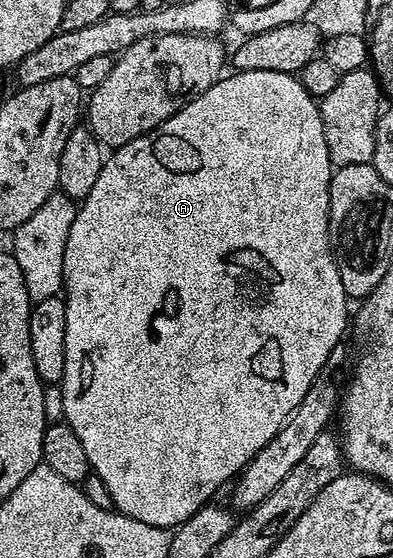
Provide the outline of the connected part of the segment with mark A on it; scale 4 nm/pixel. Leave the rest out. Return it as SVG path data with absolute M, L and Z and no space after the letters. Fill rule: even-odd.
M237 71L225 74L217 83L210 85L206 93L194 97L178 113L174 113L162 125L158 125L153 131L148 131L142 137L134 137L126 145L115 148L105 158L102 165L102 173L98 173L98 181L86 193L84 199L79 200L78 210L74 217L74 225L70 225L70 237L66 237L66 253L64 254L64 286L62 298L66 305L66 373L62 388L64 391L64 416L63 418L78 433L78 441L82 441L82 449L86 449L86 457L90 457L92 474L102 477L106 489L110 489L110 497L115 510L126 517L134 517L134 521L146 521L146 525L175 529L189 519L199 507L205 506L208 499L223 483L231 484L244 470L246 464L252 460L282 429L282 425L298 409L302 397L306 397L306 389L314 385L322 365L326 365L326 357L334 348L341 346L344 330L349 330L350 315L348 319L348 306L350 300L348 294L342 289L342 277L338 277L338 265L332 256L332 242L328 239L328 198L330 197L330 181L334 168L330 161L330 153L326 149L326 133L322 129L322 117L320 105L300 82L295 74L287 75L277 71Z

